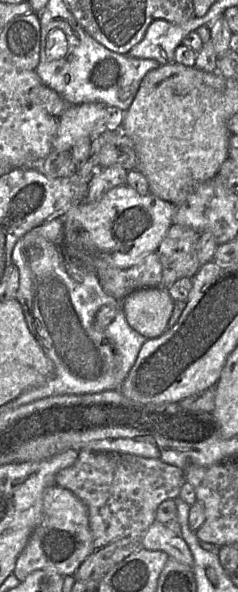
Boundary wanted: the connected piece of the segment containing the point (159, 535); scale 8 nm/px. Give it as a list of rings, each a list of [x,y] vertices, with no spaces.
[[[154,521],[149,529],[141,536],[143,549],[162,551],[178,562],[193,568],[192,553],[180,535],[169,530],[165,525]]]

